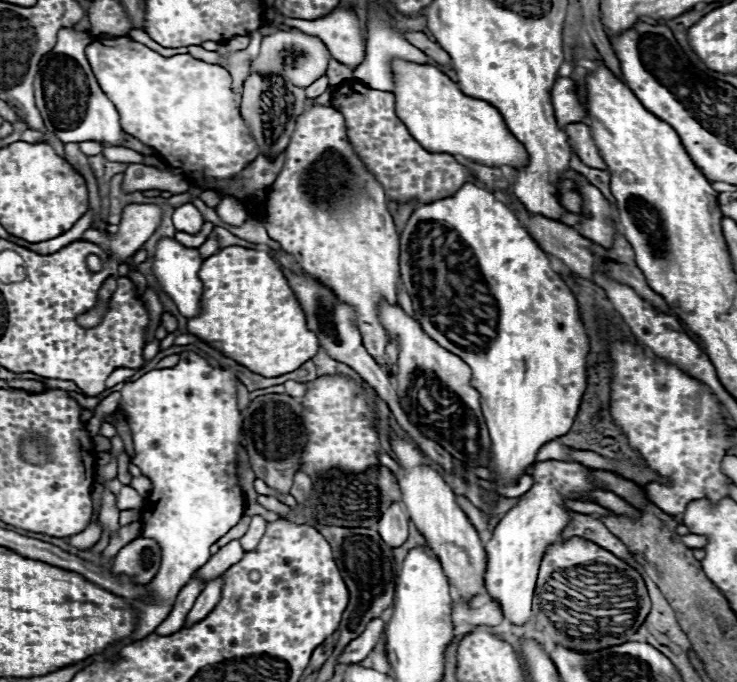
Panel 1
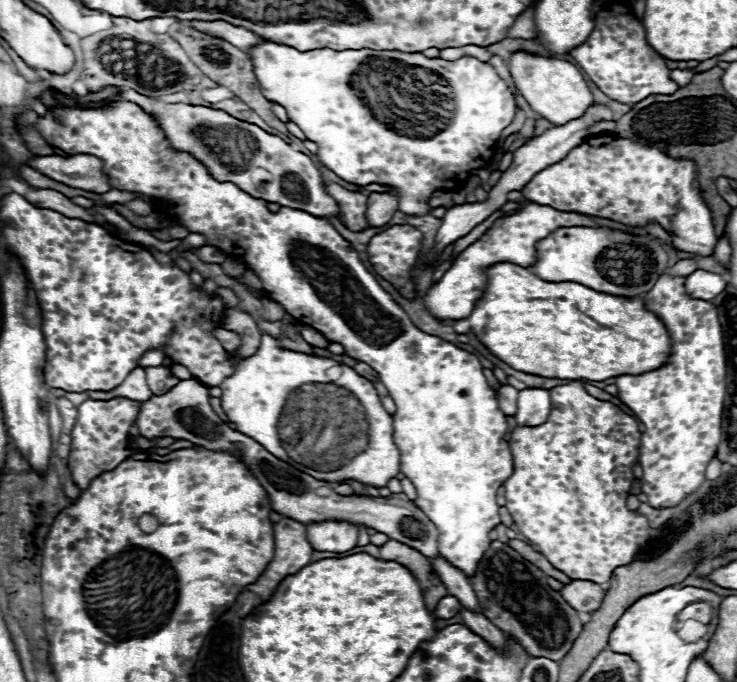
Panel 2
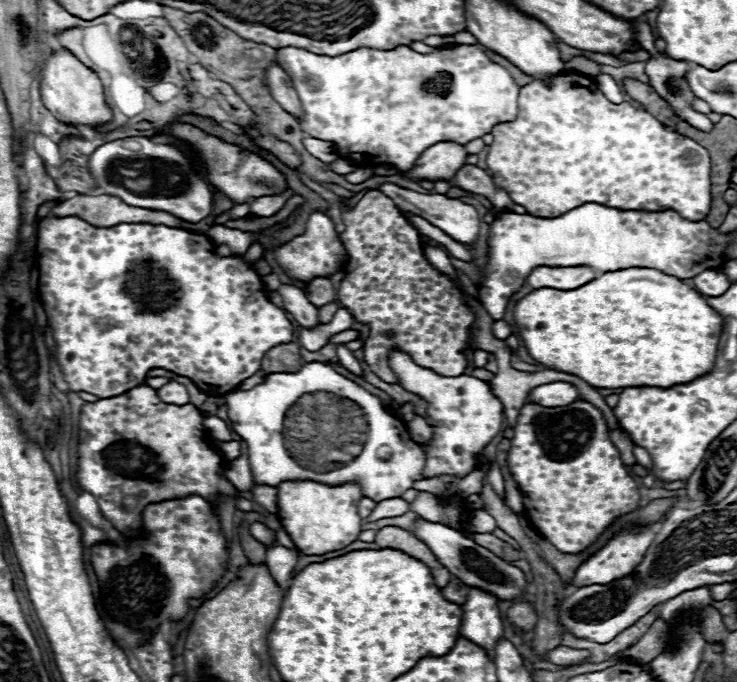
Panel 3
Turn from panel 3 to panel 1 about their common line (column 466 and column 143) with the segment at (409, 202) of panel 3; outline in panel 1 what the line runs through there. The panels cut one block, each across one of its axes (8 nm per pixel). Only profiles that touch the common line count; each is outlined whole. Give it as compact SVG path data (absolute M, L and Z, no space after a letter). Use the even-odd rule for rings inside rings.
M130 204L122 212L122 222L116 234L100 234L100 230L88 228L82 240L98 244L120 264L128 262L152 236L162 220L162 210L156 204Z

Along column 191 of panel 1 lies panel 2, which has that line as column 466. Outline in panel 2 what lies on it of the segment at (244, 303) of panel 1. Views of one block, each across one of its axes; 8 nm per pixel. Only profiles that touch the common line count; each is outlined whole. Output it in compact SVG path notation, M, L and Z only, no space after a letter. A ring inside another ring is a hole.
M496 264L488 270L488 288L476 302L472 314L452 322L458 334L474 330L478 340L502 362L516 370L558 380L604 382L614 376L636 376L668 364L672 340L664 322L646 310L642 296L624 298L596 292L576 282L544 282L528 268L516 264Z

